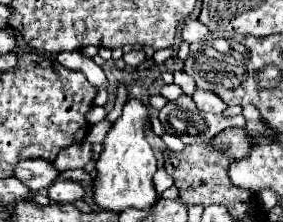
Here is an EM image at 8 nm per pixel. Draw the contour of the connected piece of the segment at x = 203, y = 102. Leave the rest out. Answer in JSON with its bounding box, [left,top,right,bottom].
[193,90,227,114]

